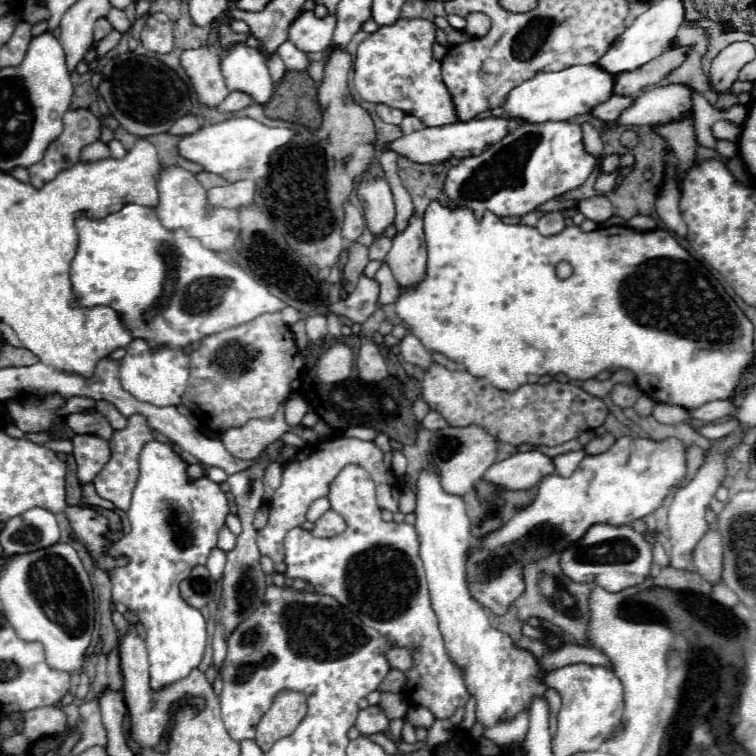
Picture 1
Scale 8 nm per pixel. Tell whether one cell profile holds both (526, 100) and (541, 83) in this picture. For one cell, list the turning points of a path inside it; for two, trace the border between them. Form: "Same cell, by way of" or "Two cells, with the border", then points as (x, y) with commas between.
Same cell, by way of (534, 101)

